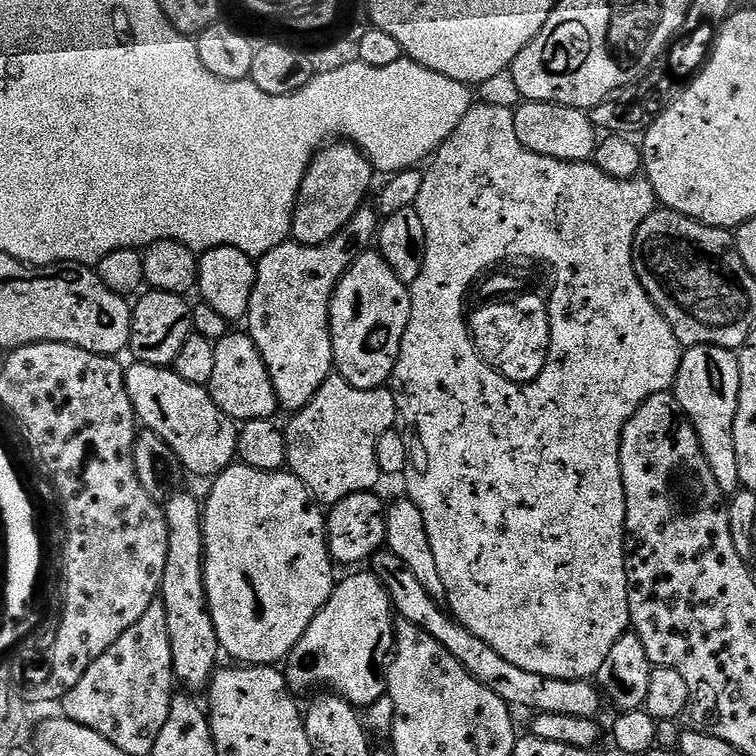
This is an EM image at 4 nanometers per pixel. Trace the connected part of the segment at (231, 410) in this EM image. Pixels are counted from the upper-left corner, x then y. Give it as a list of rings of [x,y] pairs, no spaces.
[[[229,331],[228,336],[215,341],[215,345],[214,374],[206,387],[218,410],[237,422],[273,419],[278,412],[274,382],[270,380],[266,362],[262,362],[262,354],[258,354],[258,346],[254,346],[247,331]]]

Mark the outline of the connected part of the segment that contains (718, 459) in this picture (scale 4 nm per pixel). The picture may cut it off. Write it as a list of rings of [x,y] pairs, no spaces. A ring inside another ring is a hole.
[[[693,344],[685,351],[676,375],[674,395],[698,434],[702,454],[706,454],[706,462],[710,462],[710,470],[714,470],[714,482],[718,482],[720,491],[725,494],[740,488],[734,454],[734,414],[738,410],[739,389],[740,361],[733,349]]]

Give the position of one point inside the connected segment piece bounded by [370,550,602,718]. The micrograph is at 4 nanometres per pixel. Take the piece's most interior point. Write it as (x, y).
(520, 689)

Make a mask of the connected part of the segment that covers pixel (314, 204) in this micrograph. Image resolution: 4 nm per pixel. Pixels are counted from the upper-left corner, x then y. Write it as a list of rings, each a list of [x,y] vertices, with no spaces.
[[[332,142],[320,149],[304,175],[296,195],[291,239],[298,244],[318,246],[341,232],[365,203],[372,188],[374,169],[364,153],[351,142]]]

